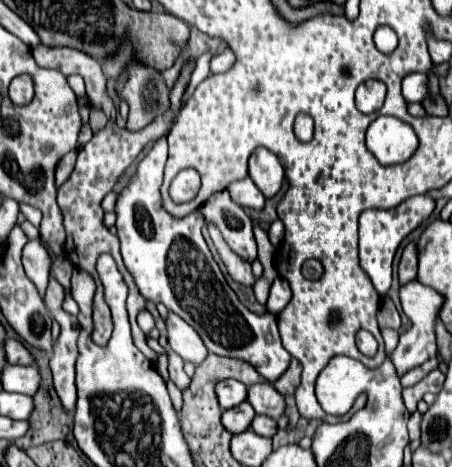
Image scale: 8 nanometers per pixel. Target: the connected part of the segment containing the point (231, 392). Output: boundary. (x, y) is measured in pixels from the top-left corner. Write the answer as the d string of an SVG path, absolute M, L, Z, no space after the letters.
M224 379L216 385L216 395L224 409L232 409L248 399L248 387L236 379Z

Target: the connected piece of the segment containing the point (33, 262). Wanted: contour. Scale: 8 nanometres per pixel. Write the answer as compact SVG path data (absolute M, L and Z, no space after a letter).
M40 239L26 243L24 253L22 253L22 265L26 269L28 279L32 279L34 285L38 287L38 291L44 295L48 279L50 279L52 257L46 251L46 247L40 243Z

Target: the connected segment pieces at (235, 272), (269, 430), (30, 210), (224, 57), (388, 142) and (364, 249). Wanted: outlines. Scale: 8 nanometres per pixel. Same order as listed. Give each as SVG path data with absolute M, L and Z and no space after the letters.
M208 225L208 231L210 231L210 237L212 237L212 241L214 241L214 245L216 245L216 249L218 249L218 253L222 257L222 261L224 261L224 265L228 267L228 273L232 275L232 279L242 283L242 285L246 285L246 287L252 287L256 283L256 277L252 275L252 265L248 261L244 261L240 255L236 255L228 247L228 243L222 239L222 235L220 235L216 225Z
M256 415L250 429L262 437L274 437L278 433L278 423L266 415Z
M20 205L20 211L24 213L24 217L34 225L34 227L38 227L40 225L40 219L42 219L42 213L38 211L38 209L34 209L32 205Z
M226 47L220 55L212 57L210 69L212 69L212 73L224 73L224 71L228 71L234 65L234 61L236 61L236 55L232 53L232 49Z
M378 117L366 133L366 145L382 165L404 163L418 147L416 133L396 117Z
M428 195L406 199L398 205L398 209L372 209L364 211L359 217L359 259L360 265L364 265L368 277L372 279L376 291L384 297L392 285L392 261L394 255L402 243L402 239L412 233L420 223L424 223L436 207L436 201Z

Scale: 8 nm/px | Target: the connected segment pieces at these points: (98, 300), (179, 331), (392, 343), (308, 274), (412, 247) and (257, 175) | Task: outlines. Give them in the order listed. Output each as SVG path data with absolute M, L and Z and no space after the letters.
M188 59L170 91L170 109L156 117L150 125L146 125L144 129L132 133L128 129L118 129L112 121L108 123L106 129L102 129L100 133L96 133L84 147L78 149L78 161L76 161L76 167L72 171L72 175L68 177L68 181L64 181L60 187L58 187L58 205L64 213L64 227L66 227L66 235L68 235L68 241L66 241L66 257L68 261L74 265L74 267L80 267L82 271L90 273L94 277L96 283L96 292L93 299L93 311L92 321L94 321L94 331L92 331L92 341L96 345L106 345L108 343L108 337L111 336L113 330L113 322L111 319L110 309L104 301L104 288L100 281L99 275L96 270L96 263L98 257L102 253L110 253L114 257L114 261L118 263L118 269L128 285L128 297L126 301L126 308L129 315L132 335L134 339L138 341L138 349L152 361L152 365L158 363L158 353L152 351L146 343L146 333L138 327L136 323L136 315L140 311L146 309L146 299L140 295L140 291L136 289L130 273L126 271L124 263L122 263L122 257L120 257L120 239L116 235L112 235L108 231L108 227L104 225L104 209L102 209L102 199L114 189L114 185L118 183L118 179L124 175L124 171L130 167L130 163L140 155L140 151L148 145L148 143L154 143L156 139L162 139L168 135L168 131L172 129L172 125L176 123L176 117L180 115L182 111L182 97L184 97L184 91L188 87L188 81L190 81L190 75L194 71L196 63L192 59Z
M170 313L166 321L168 329L168 343L174 353L178 353L184 361L190 361L194 365L200 365L208 357L208 349L200 335L178 315Z
M382 329L382 337L384 337L384 343L386 343L386 355L390 355L394 351L394 347L398 345L400 333L396 329Z
M310 259L310 261L306 261L306 263L304 263L302 273L304 273L304 277L306 277L306 279L316 281L316 279L320 279L320 277L324 275L324 267L322 267L322 263L320 263L318 259Z
M412 241L406 245L402 253L402 259L398 265L398 277L400 277L400 283L406 285L408 281L414 281L416 275L418 275L418 251L416 251L416 241Z
M256 149L248 161L248 173L266 197L274 197L284 183L284 167L268 149Z

